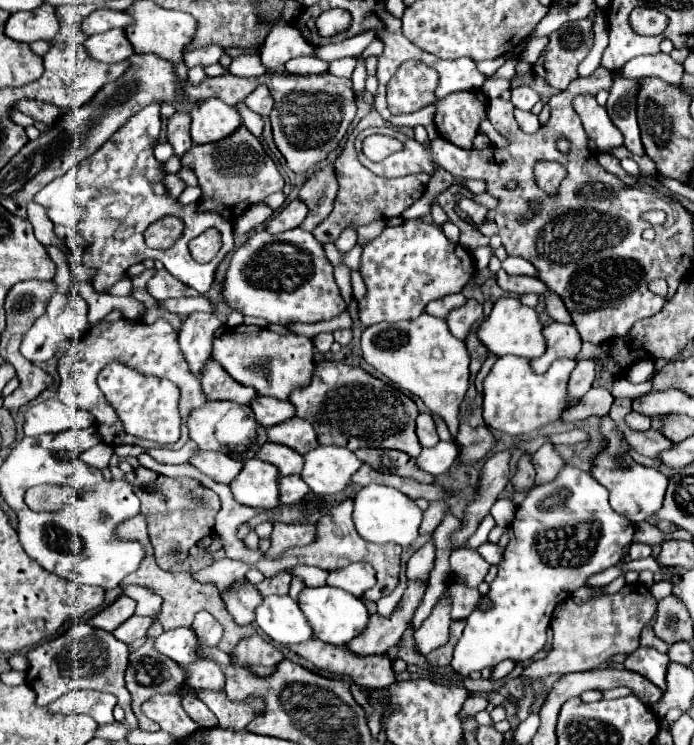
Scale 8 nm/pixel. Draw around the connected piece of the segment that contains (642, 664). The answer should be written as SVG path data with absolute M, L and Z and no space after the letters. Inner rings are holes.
M638 648L628 654L624 668L634 670L654 682L662 692L666 692L666 668L670 664L668 654L660 654L656 648Z

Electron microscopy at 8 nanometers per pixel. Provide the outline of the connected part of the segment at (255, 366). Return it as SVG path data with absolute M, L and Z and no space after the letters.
M240 324L226 328L214 340L214 360L240 384L250 386L258 396L272 396L278 400L288 400L294 388L310 382L314 370L314 350L312 340L306 336L280 336L268 328Z

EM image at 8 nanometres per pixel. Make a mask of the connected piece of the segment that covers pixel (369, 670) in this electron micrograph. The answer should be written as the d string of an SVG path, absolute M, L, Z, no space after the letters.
M310 638L304 644L294 644L292 650L308 658L318 668L330 670L332 674L350 676L354 684L364 688L390 686L396 682L392 664L384 656L356 656L348 648L330 646L316 638Z

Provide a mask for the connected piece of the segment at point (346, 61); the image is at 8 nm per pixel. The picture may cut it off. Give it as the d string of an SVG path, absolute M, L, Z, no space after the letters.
M340 58L340 60L330 62L328 72L330 72L330 74L334 74L334 76L344 76L344 78L350 78L350 76L352 76L354 66L356 66L356 60L354 60L354 58Z

